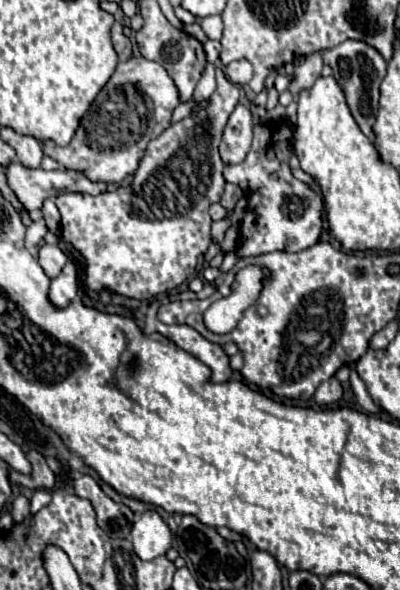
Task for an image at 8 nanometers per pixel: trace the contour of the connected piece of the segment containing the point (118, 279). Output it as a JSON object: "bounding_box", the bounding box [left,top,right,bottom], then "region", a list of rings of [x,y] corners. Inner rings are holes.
{"bounding_box":[56,68,240,300],"region":[[[216,68],[216,92],[208,98],[208,106],[200,108],[180,122],[174,122],[166,128],[158,138],[150,140],[146,154],[134,172],[132,186],[118,188],[116,192],[102,192],[98,196],[68,192],[56,196],[56,206],[60,210],[60,228],[62,238],[68,240],[86,262],[86,286],[90,290],[106,288],[110,292],[136,298],[150,300],[162,292],[168,292],[180,286],[186,278],[192,276],[198,256],[204,254],[212,242],[210,224],[212,218],[208,214],[210,204],[218,202],[224,192],[224,162],[218,154],[218,146],[222,140],[222,130],[238,104],[240,90],[232,84],[222,68]]]}

